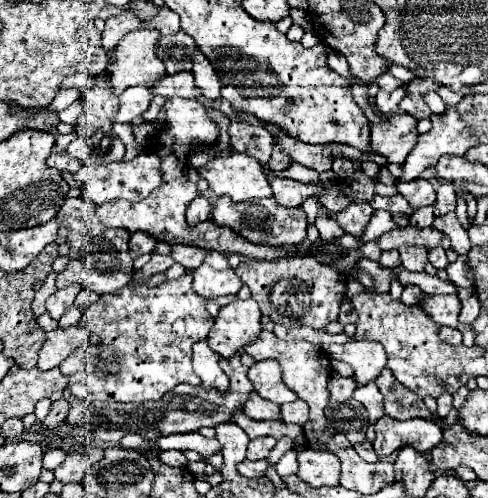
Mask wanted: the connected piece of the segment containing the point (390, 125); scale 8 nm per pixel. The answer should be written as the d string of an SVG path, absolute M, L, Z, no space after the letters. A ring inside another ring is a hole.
M368 104L364 106L364 112L370 114L368 120L372 126L372 152L386 156L390 162L402 164L418 142L418 120L410 114L396 114L390 120L380 120Z

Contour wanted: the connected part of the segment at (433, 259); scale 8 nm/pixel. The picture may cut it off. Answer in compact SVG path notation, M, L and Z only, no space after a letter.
M436 246L436 248L428 250L428 262L430 262L436 270L446 268L446 266L448 266L448 260L446 260L446 252L444 252L444 248L442 248L442 246Z

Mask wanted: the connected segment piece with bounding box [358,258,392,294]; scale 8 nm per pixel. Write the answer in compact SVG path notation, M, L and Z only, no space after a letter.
M362 258L362 260L358 262L358 268L366 270L366 272L374 278L374 282L376 282L376 292L378 292L378 294L390 292L392 272L390 272L388 268L380 268L378 262L372 262L372 260L368 260L368 258Z

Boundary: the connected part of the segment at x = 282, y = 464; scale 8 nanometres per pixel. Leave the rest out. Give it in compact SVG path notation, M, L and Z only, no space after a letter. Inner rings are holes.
M288 450L280 462L276 464L276 470L278 474L284 478L284 476L290 476L290 474L296 474L296 468L298 468L298 460L296 460L296 450Z

